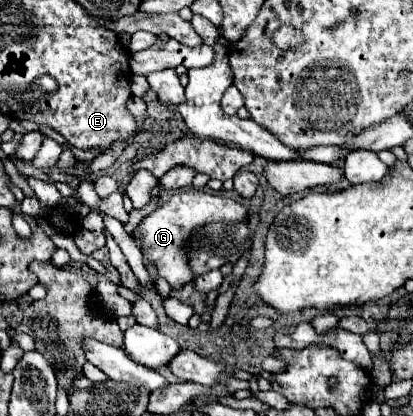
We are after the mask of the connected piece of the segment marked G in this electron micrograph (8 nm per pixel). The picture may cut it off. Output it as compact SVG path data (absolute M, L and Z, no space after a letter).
M186 189L186 191L176 191L168 203L158 207L152 215L144 217L138 229L134 231L134 237L138 239L138 245L144 251L144 255L150 257L150 261L158 269L160 277L164 277L172 285L172 289L180 289L182 285L186 285L186 281L192 279L184 249L188 237L206 223L214 223L214 221L232 223L244 219L246 219L246 207L240 205L238 201L222 195L204 193L198 189Z

